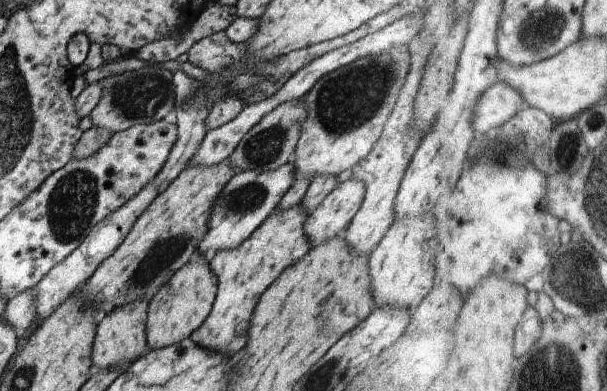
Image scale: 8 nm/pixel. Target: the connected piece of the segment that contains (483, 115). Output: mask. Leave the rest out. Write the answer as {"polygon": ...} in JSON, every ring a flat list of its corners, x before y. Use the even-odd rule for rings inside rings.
{"polygon":[[501,79,478,103,475,127,480,135,488,134,491,129,503,128,525,107,528,107,527,96,507,80]]}

